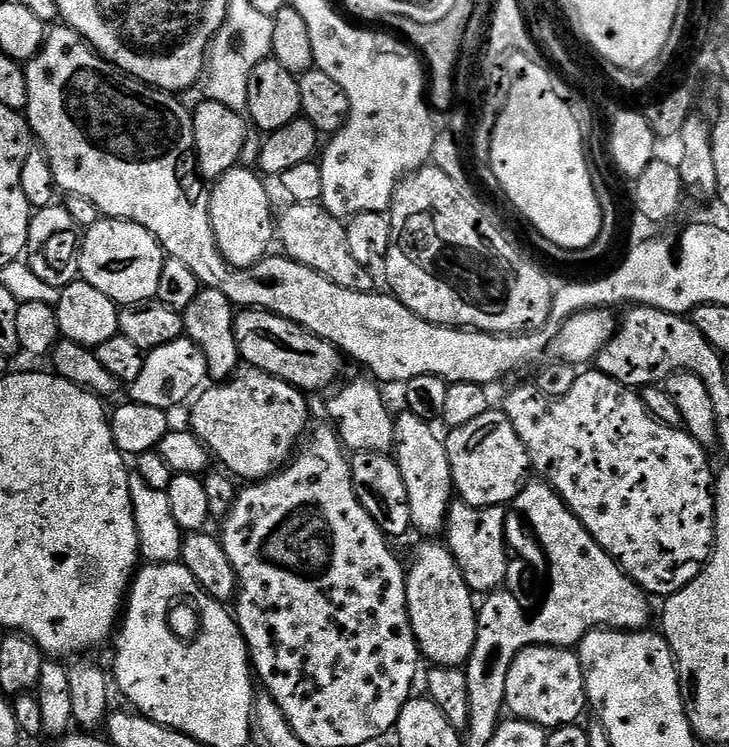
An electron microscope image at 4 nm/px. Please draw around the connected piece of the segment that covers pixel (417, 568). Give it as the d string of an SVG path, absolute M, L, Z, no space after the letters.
M428 538L420 543L424 544L417 546L412 568L410 564L406 572L406 606L420 655L425 661L432 660L428 662L444 668L467 665L476 637L477 597L469 588L447 543L436 538Z

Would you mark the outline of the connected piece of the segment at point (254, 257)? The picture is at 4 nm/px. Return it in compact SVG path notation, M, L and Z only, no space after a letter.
M248 166L231 168L222 174L219 180L211 185L212 192L207 193L210 222L214 230L214 238L218 242L218 250L236 268L249 268L254 266L265 256L269 255L271 244L274 244L274 212L272 216L272 200L268 197L268 188L263 184L259 171Z

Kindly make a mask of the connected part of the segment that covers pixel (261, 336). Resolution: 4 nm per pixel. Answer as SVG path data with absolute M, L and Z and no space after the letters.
M263 310L241 311L236 318L236 337L240 358L245 365L261 368L263 372L269 372L279 380L293 384L305 394L316 392L319 388L331 389L341 379L340 349L335 348L329 340L308 332L301 324L278 314Z

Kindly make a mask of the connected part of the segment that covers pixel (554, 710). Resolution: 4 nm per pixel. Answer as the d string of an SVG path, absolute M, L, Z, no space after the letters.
M549 644L522 650L518 658L510 662L510 674L506 674L504 707L515 719L537 724L545 730L576 724L584 708L589 707L579 655L572 648L555 648Z

